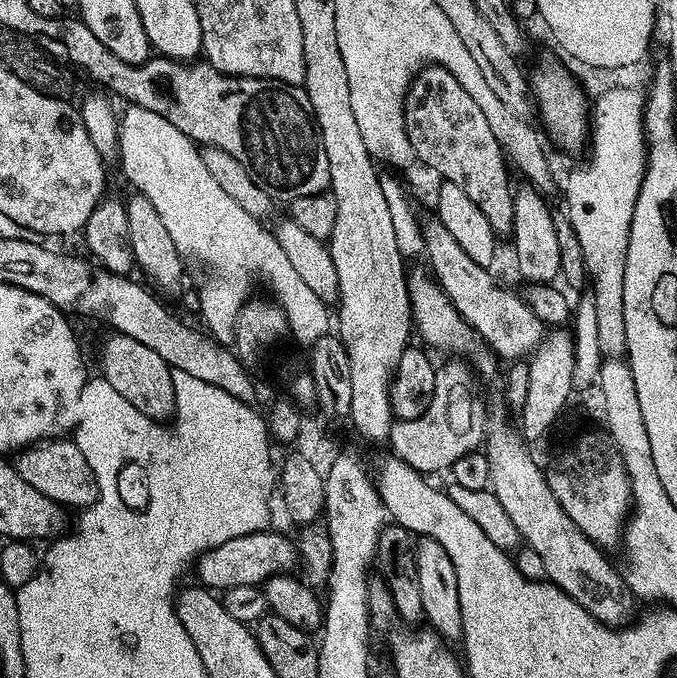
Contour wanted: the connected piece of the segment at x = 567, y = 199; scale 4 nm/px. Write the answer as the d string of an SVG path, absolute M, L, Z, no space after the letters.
M608 88L601 94L597 100L594 100L594 111L590 116L590 152L592 148L592 157L588 160L585 168L580 168L577 172L572 172L568 176L568 181L564 184L564 204L568 207L568 220L570 230L578 234L578 242L582 246L584 255L584 267L587 275L590 277L590 288L592 284L592 304L596 307L596 344L605 353L608 358L620 358L625 355L624 347L626 346L626 314L624 313L624 303L622 302L622 292L626 282L626 254L628 250L628 239L630 238L630 224L634 218L634 210L638 202L640 187L644 181L644 170L648 158L648 150L644 138L644 102L646 96L643 91L636 88Z

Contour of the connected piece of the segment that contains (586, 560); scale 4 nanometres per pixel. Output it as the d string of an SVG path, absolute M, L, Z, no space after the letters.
M500 420L491 421L486 433L490 491L496 495L498 502L502 502L514 526L518 526L521 541L529 544L533 554L540 559L545 572L543 575L551 583L570 594L570 598L574 598L574 602L578 602L578 606L582 606L582 610L586 610L600 624L627 625L633 619L632 611L638 603L627 579L604 557L607 555L600 547L586 538L578 526L574 526L574 518L570 518L570 514L562 510L558 498L554 498L545 469L536 465L527 447L531 448L519 431L512 432L511 426Z

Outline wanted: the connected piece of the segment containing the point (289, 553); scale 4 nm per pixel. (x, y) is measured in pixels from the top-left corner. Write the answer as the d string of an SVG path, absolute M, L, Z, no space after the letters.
M261 530L251 532L250 534L242 534L238 538L230 538L230 542L222 542L218 546L214 546L210 550L200 553L194 561L194 569L196 568L196 576L201 585L209 590L223 590L233 588L234 586L257 586L263 585L264 581L271 576L282 576L293 571L292 567L298 564L298 548L288 536L283 536L280 532L272 532L273 530Z

